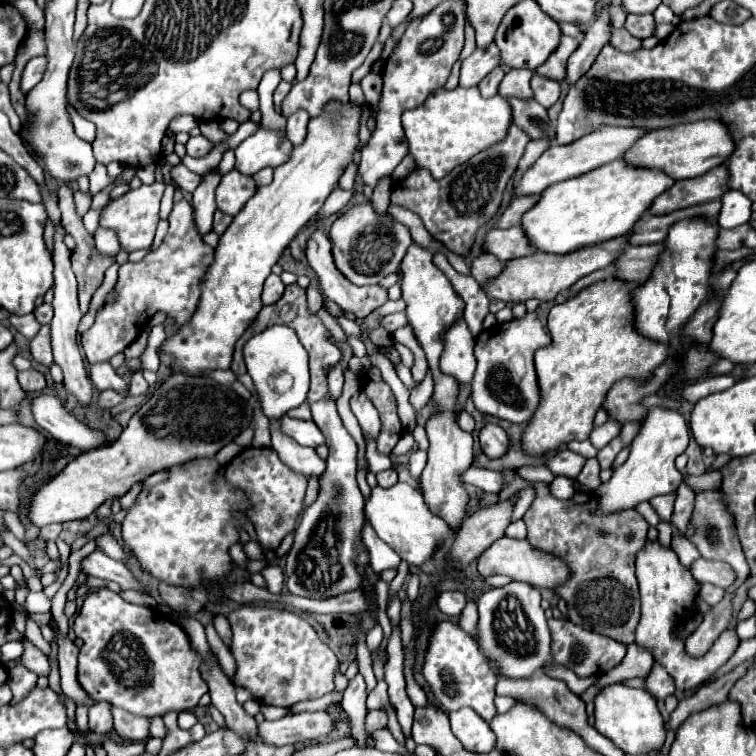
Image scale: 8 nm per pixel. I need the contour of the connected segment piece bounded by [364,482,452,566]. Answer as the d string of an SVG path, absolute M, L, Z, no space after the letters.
M396 482L390 488L376 486L370 498L366 500L364 514L370 526L376 530L378 538L382 538L410 566L420 566L422 562L430 560L438 544L448 536L452 536L452 530L448 528L448 524L444 520L438 520L438 516L434 516L432 512L428 512L420 490L404 482Z

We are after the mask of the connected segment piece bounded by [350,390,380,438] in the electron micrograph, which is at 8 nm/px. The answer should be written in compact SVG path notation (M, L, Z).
M362 390L356 392L352 396L352 400L350 400L350 406L352 406L352 412L358 418L362 430L370 438L376 438L378 432L380 432L380 418L378 418L378 410L372 406L372 402L368 400L368 396Z

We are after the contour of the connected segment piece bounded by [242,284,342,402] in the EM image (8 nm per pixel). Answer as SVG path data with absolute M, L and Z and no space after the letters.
M290 284L286 286L286 292L284 296L270 304L270 306L264 306L256 318L256 322L248 328L248 332L242 336L242 338L252 338L256 334L260 334L262 330L266 330L268 326L274 326L274 324L284 324L284 326L290 326L296 330L302 346L306 348L308 356L310 356L310 390L308 390L308 402L316 402L316 400L322 400L322 396L330 396L328 392L328 384L326 384L326 372L324 368L328 368L330 364L336 364L342 354L340 350L330 342L332 334L330 330L322 324L322 320L318 316L312 316L308 312L308 306L306 306L306 290L302 290L298 284Z

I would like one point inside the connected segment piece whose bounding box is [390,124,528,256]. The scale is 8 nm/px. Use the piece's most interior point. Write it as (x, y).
(453, 209)

